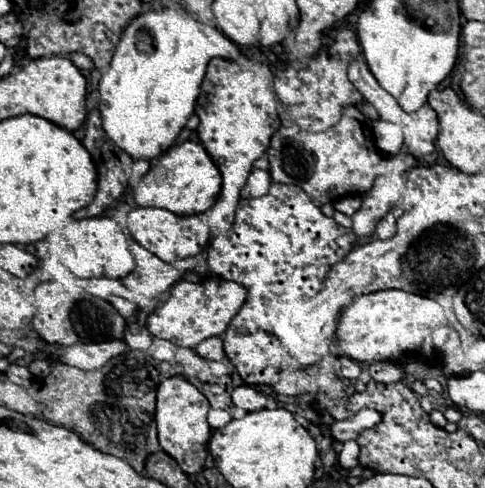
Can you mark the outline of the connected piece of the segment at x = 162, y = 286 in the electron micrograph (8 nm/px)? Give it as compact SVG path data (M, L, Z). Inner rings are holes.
M130 242L130 252L136 260L136 270L124 282L136 296L142 296L142 300L158 298L182 278L182 274L172 264L162 262L144 246Z

